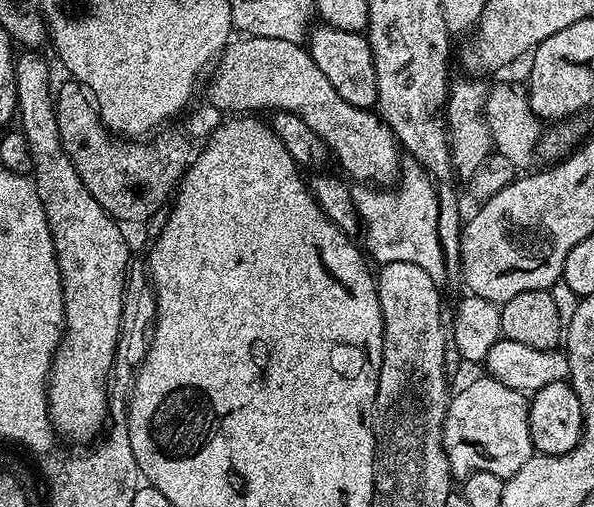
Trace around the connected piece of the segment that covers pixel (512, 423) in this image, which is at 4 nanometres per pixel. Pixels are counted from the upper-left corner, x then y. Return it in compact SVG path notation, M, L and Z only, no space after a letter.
M484 377L469 383L449 401L443 445L454 476L464 477L476 471L495 473L509 479L534 455L533 434L529 424L529 399L526 392L511 389L498 379Z

